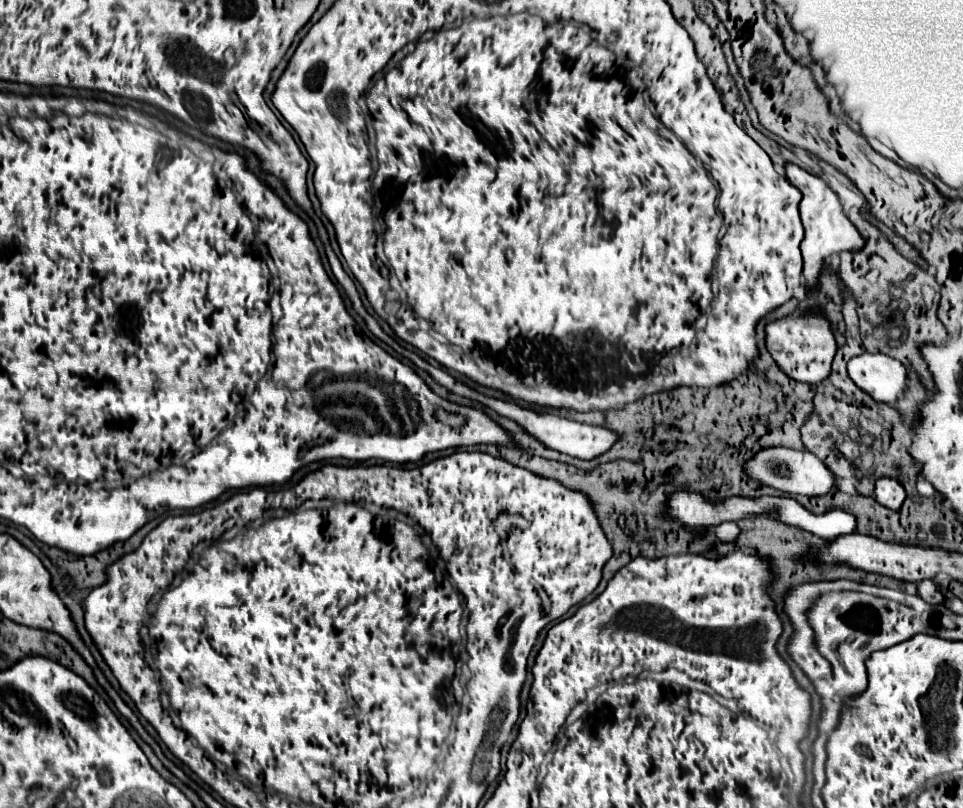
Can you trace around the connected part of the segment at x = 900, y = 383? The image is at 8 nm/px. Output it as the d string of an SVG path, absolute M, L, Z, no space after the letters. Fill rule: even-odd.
M864 352L848 362L848 374L856 386L868 392L878 402L896 402L906 388L906 368L900 360Z

